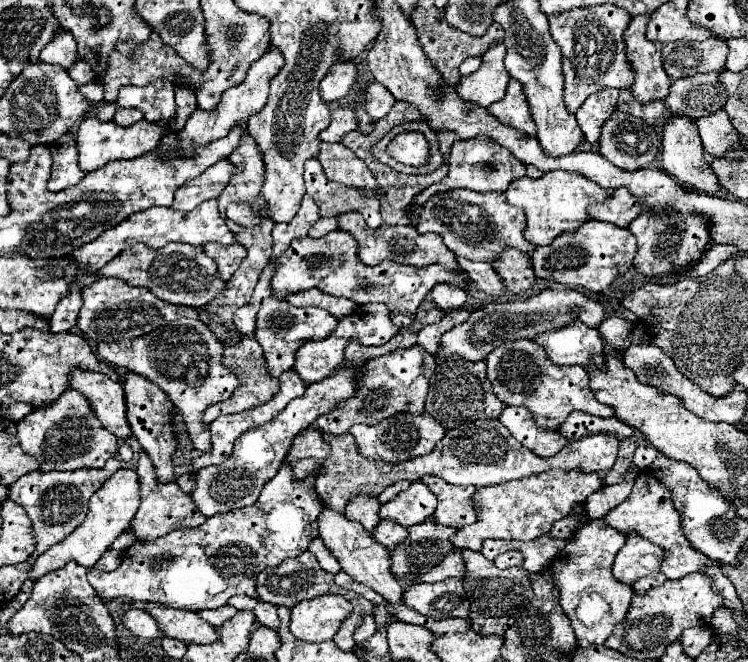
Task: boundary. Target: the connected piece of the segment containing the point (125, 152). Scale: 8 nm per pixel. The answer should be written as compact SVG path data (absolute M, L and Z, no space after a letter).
M96 116L84 118L78 126L78 134L76 134L76 146L78 146L78 164L84 172L92 172L102 168L104 164L112 162L112 160L132 160L138 158L150 150L154 150L160 144L162 138L162 130L164 130L164 122L158 124L150 124L146 120L140 120L128 128L118 126L114 120L110 122L102 122Z

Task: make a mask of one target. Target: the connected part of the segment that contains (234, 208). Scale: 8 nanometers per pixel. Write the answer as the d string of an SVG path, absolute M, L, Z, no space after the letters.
M230 204L226 216L242 226L254 226L258 222L258 214L248 204Z

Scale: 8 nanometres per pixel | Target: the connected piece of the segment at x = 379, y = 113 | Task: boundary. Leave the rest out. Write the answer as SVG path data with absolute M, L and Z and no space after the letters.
M378 82L366 84L362 106L372 120L380 120L382 116L386 116L390 112L390 108L394 106L394 102L396 102L394 96L390 96L390 92L386 92L386 88L382 88L382 84L378 84Z

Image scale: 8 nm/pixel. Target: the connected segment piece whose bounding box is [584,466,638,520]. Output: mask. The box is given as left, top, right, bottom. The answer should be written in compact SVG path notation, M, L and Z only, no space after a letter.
M632 466L630 476L626 476L626 480L622 484L602 486L594 496L588 496L586 504L584 504L588 518L590 520L604 518L606 512L610 512L612 508L616 508L622 500L626 500L630 496L630 490L632 490L632 484L634 484L636 476L638 476L638 470Z

